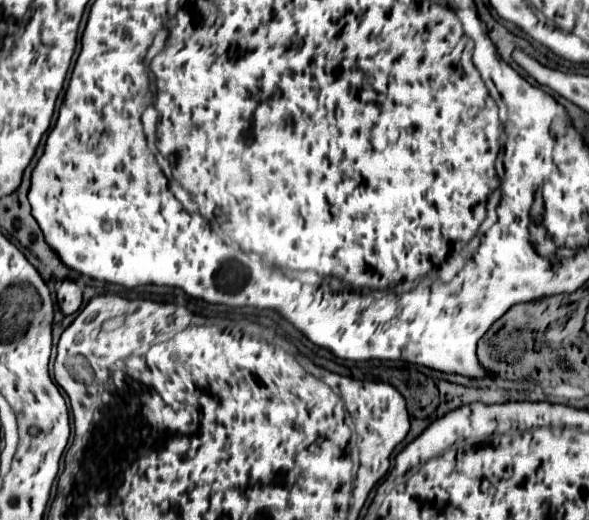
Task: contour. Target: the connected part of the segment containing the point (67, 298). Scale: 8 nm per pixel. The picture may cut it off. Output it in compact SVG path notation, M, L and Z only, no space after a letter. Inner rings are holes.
M64 279L58 289L58 305L66 315L78 311L82 305L82 289L74 281Z

